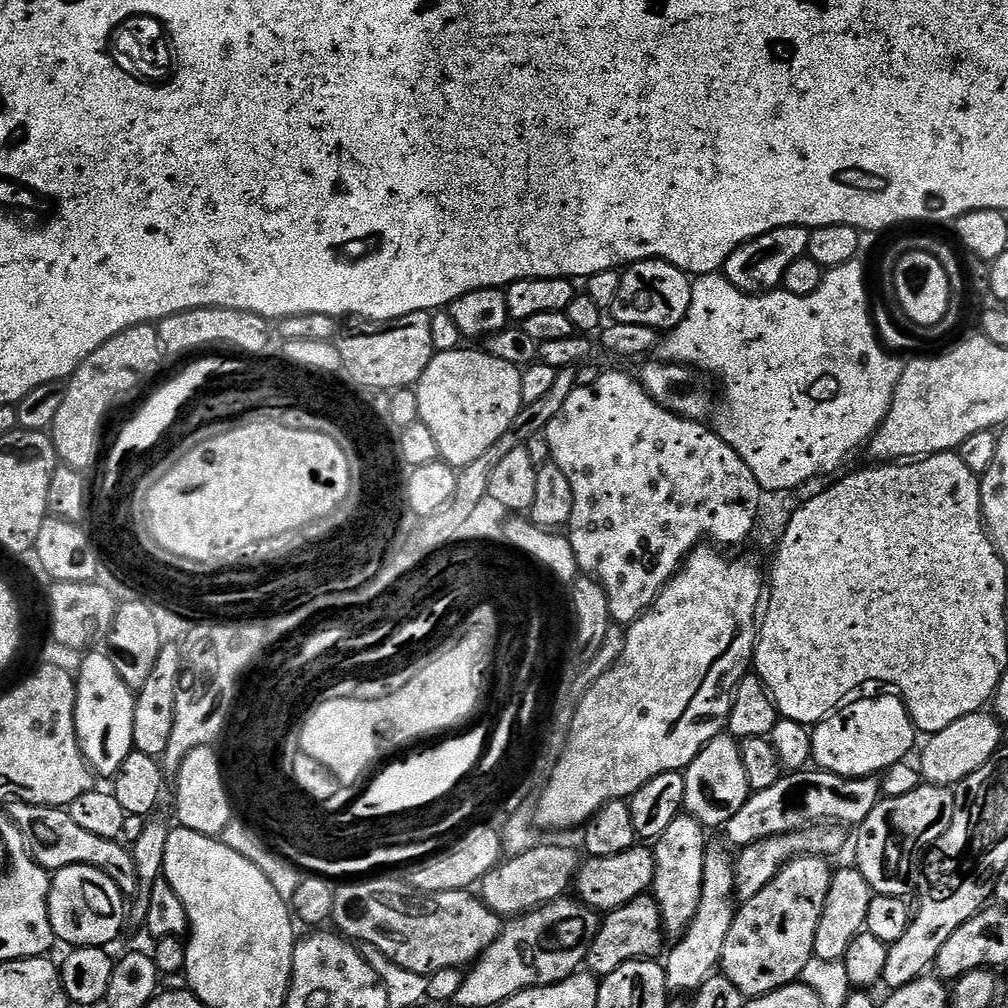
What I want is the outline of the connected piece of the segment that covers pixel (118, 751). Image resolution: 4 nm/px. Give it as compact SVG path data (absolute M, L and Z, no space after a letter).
M92 650L83 657L76 681L76 733L88 766L97 777L115 777L117 770L134 751L134 690L122 682L118 666L104 650Z

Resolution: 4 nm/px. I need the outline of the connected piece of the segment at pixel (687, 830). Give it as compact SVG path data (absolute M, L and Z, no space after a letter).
M681 814L654 841L656 869L650 892L662 914L664 931L672 938L683 936L690 922L694 922L694 914L698 914L698 902L702 898L702 870L706 866L708 849L704 835L704 825L690 815Z

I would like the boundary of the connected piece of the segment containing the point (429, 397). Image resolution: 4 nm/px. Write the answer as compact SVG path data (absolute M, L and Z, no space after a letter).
M461 346L449 352L437 352L430 366L426 366L426 374L414 385L419 421L430 428L440 451L439 459L457 470L482 458L510 430L525 406L521 369L472 348L475 347Z

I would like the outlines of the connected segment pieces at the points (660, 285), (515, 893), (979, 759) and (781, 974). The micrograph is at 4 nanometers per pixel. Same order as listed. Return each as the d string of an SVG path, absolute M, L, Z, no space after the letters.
M639 260L620 272L618 298L614 298L610 316L618 324L634 323L646 326L649 330L671 330L686 318L686 310L690 310L691 293L692 280L687 272L678 270L678 266L665 260Z
M540 842L536 848L528 849L518 857L510 857L494 870L485 874L478 892L485 906L501 918L522 916L543 904L561 899L564 892L573 887L577 872L580 871L581 857L574 849L561 848L552 842Z
M981 710L958 718L958 722L950 722L946 730L931 733L927 737L928 745L919 749L921 777L929 784L945 786L955 786L970 778L974 770L986 766L986 762L990 762L992 755L1002 747L1000 727L1001 721L991 711Z
M822 856L791 860L750 902L740 904L734 926L726 934L719 971L746 998L765 996L801 979L803 968L814 957L815 935L830 892L833 866Z

